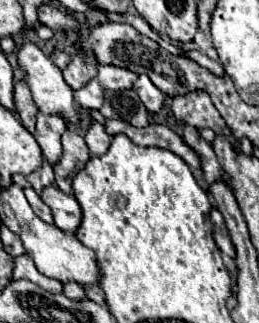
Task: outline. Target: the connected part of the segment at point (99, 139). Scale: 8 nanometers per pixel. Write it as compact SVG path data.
M92 122L92 124L90 124L90 128L86 130L84 140L86 140L86 146L88 146L88 150L90 150L92 154L104 154L104 152L108 150L108 146L110 146L110 140L112 140L112 138L104 132L102 124Z

